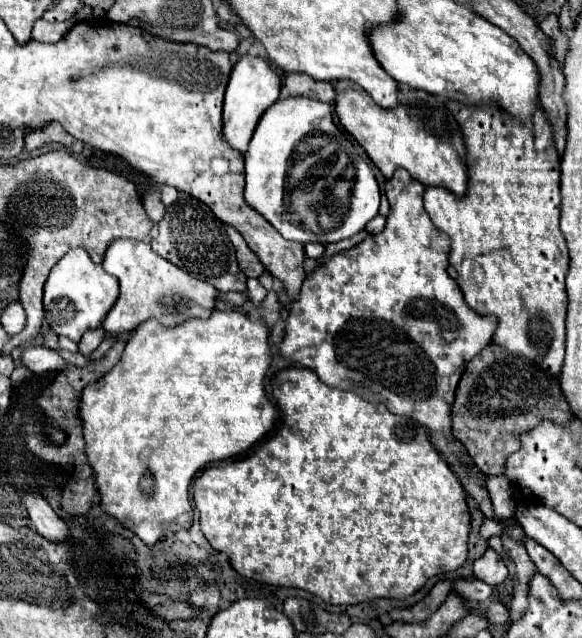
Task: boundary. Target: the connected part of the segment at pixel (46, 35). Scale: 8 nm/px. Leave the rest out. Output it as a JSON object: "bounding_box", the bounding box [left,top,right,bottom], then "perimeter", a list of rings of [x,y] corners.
{"bounding_box":[33,18,79,42],"perimeter":[[[71,18],[71,20],[65,20],[65,22],[45,22],[45,20],[37,20],[35,26],[33,26],[33,38],[39,40],[39,42],[55,42],[55,40],[61,40],[61,36],[65,36],[71,26],[79,22],[79,18]]]}

